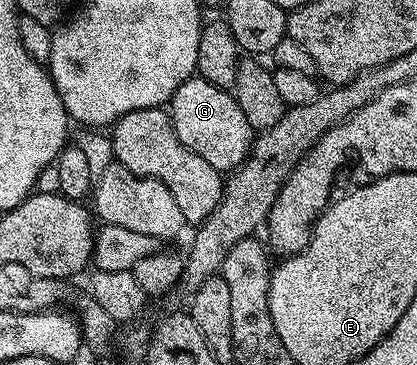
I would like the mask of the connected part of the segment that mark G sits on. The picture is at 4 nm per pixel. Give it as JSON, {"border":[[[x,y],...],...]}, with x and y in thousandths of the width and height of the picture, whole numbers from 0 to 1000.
{"border":[[[465,203],[417,247],[398,304],[412,321],[417,367],[427,367],[436,400],[465,411],[475,433],[494,433],[530,477],[554,474],[595,430],[609,364],[600,334],[590,334],[590,312],[580,312],[580,290],[571,290],[549,244],[513,236]]]}

